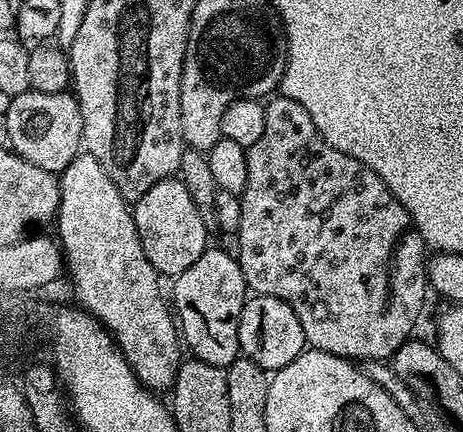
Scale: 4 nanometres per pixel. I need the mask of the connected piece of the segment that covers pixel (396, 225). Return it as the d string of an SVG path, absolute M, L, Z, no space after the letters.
M274 96L265 103L266 115L264 116L264 132L256 144L252 144L246 150L246 163L248 164L248 184L244 192L240 195L242 207L240 208L240 224L236 241L238 241L238 250L236 257L240 268L244 272L244 280L247 287L254 294L267 294L273 298L284 300L292 312L296 312L296 320L300 320L300 328L304 328L304 336L307 343L313 349L323 350L329 354L335 354L341 358L349 358L358 364L367 362L380 362L383 360L393 359L397 350L405 342L411 341L414 325L418 322L418 317L422 314L422 305L426 302L426 290L428 294L428 247L425 240L420 236L420 232L414 226L410 219L410 213L392 196L392 192L360 160L332 148L324 136L312 124L312 116L304 112L296 100Z

